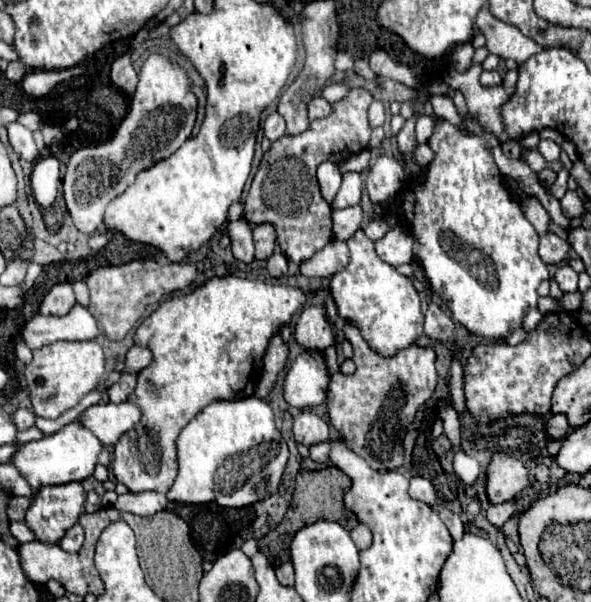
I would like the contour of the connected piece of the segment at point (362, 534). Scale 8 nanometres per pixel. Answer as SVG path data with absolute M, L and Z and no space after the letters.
M359 524L357 528L353 528L351 530L351 538L353 538L353 542L355 542L355 546L359 550L371 546L371 530L365 524Z

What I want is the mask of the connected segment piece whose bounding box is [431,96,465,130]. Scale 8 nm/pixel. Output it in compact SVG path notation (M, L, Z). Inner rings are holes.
M433 96L433 98L431 98L431 106L433 106L435 116L441 116L443 120L447 120L447 122L455 124L457 128L463 128L463 130L465 130L463 120L461 120L461 116L457 114L455 104L453 104L451 98L447 98L447 96Z

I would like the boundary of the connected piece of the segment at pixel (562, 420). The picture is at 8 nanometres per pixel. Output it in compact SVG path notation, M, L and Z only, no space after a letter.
M553 414L551 420L547 422L547 432L551 438L565 438L569 432L571 432L571 426L567 422L567 416L563 414Z

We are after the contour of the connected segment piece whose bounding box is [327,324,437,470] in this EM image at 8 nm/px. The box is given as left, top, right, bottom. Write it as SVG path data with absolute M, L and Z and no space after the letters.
M345 326L345 338L355 350L355 374L333 374L327 394L331 426L339 432L345 444L375 470L397 470L403 464L401 434L405 428L405 406L419 408L425 404L435 386L435 348L411 344L391 358L383 358L371 350L357 326Z

